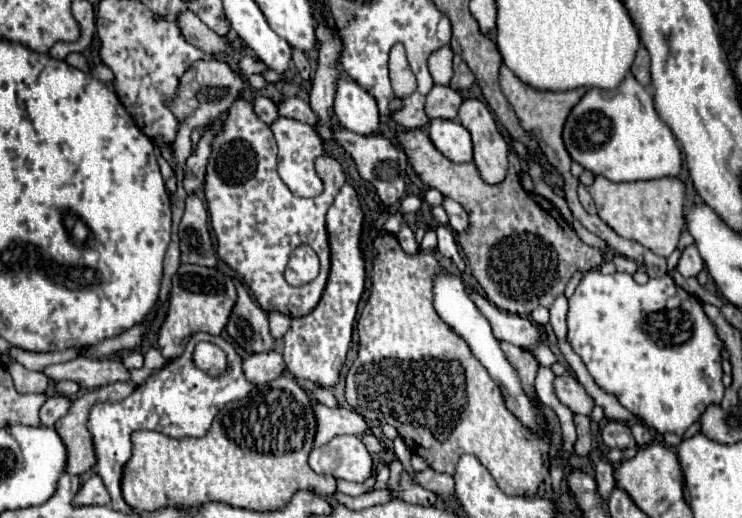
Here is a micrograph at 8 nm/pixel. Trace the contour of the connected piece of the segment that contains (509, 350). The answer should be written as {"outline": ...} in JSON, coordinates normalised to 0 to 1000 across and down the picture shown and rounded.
{"outline":[[[674,658],[674,670],[685,687],[685,695],[690,699],[690,707],[695,710],[695,718],[701,722],[701,734],[704,734],[712,764],[722,764],[722,757],[720,757],[722,718],[725,718],[722,691],[712,676],[693,668],[693,664],[685,664],[685,660]]]}

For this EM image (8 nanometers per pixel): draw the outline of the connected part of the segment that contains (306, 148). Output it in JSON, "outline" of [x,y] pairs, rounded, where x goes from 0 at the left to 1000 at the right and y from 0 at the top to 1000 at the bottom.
{"outline":[[[380,224],[372,228],[364,239],[364,247],[367,247],[369,270],[375,278],[375,336],[377,336],[380,351],[388,359],[388,367],[396,378],[429,378],[437,359],[434,359],[431,344],[426,340],[423,309],[429,301],[439,297],[437,274],[429,263],[429,255],[418,239],[410,239],[410,236],[394,232],[394,228],[380,228]]]}

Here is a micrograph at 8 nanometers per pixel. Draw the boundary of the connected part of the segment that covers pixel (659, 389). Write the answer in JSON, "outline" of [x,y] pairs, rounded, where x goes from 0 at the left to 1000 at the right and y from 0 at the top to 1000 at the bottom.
{"outline":[[[798,517],[787,529],[765,587],[765,664],[784,691],[803,741],[814,757],[827,761],[830,772],[871,822],[889,838],[906,834],[922,842],[957,780],[973,776],[973,656],[951,614],[946,583],[916,556],[903,533],[876,537],[863,552],[849,529],[827,525],[814,533],[806,517]]]}

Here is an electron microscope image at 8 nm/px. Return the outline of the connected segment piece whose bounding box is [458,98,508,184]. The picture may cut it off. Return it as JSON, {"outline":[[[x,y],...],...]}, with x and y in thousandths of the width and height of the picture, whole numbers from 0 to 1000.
{"outline":[[[628,189],[617,216],[620,239],[633,255],[639,274],[639,317],[655,355],[674,355],[685,328],[685,278],[668,251],[658,205],[647,193]]]}

